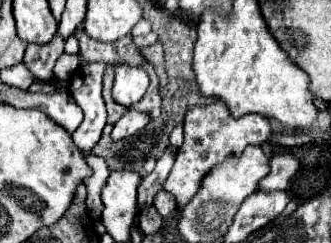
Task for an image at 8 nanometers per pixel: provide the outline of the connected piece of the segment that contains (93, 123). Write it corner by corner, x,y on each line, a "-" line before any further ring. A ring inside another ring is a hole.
82,63
70,83
70,93
84,111
84,121
72,133
72,141
84,153
88,153
98,143
106,125
106,107
102,99
104,69
104,63

